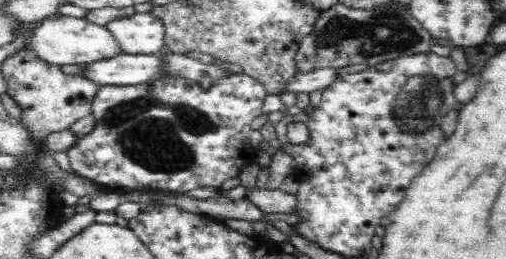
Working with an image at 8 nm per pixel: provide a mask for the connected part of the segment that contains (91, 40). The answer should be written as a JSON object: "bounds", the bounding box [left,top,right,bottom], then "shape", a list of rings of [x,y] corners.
{"bounds":[30,16,127,67],"shape":[[[57,16],[35,25],[34,37],[31,39],[30,44],[37,51],[39,58],[61,66],[80,64],[88,67],[127,54],[108,27],[95,24],[86,19],[72,18],[71,16]]]}

